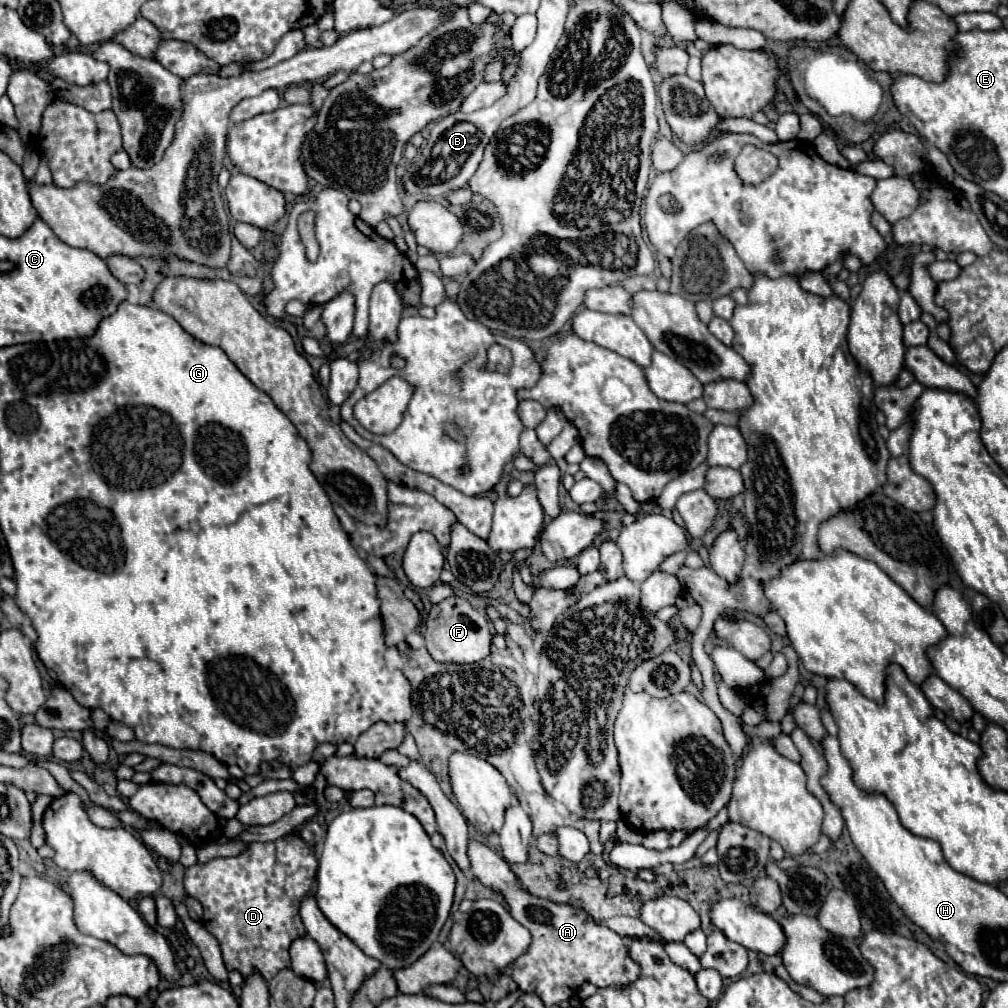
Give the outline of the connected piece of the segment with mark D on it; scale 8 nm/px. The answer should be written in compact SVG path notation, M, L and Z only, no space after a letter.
M294 835L270 843L250 843L238 857L218 857L186 869L186 893L202 903L202 925L218 939L226 969L238 969L244 977L258 969L270 981L278 971L290 967L290 943L304 935L298 907L312 889L316 869L314 847Z

